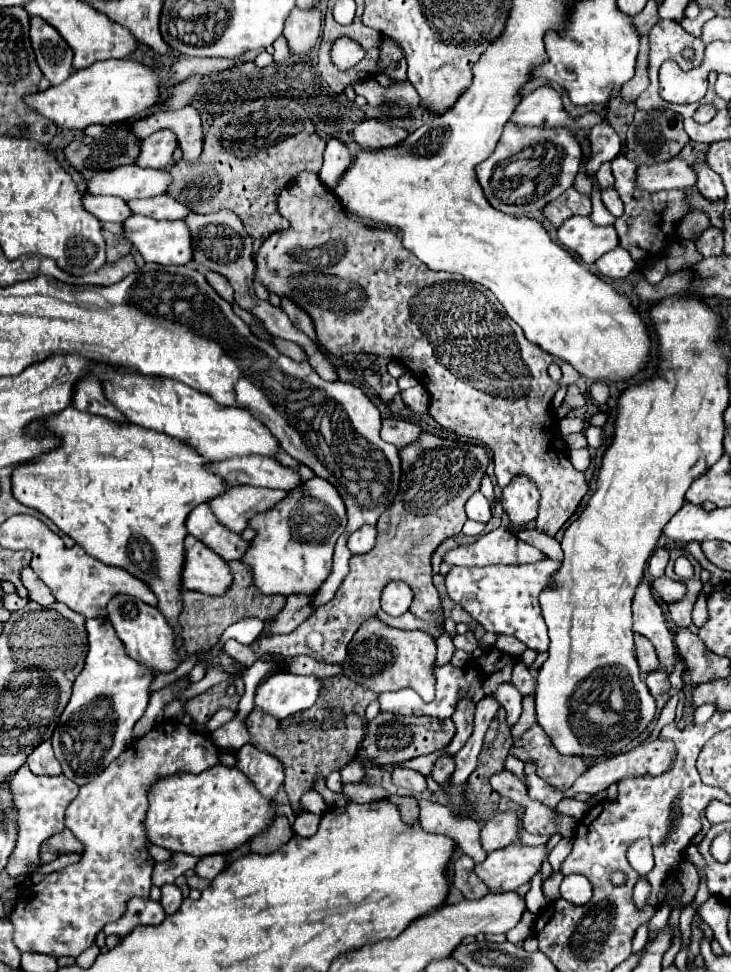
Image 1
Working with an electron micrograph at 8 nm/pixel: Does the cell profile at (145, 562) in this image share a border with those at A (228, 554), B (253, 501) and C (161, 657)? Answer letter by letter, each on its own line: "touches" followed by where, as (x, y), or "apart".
A: touches (189, 514)
B: touches (218, 496)
C: touches (172, 628)

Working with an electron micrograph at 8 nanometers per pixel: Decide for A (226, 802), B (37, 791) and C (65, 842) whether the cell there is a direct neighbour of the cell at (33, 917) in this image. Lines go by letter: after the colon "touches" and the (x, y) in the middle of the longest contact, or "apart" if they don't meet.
A: touches (163, 778)
B: touches (68, 805)
C: touches (76, 838)

